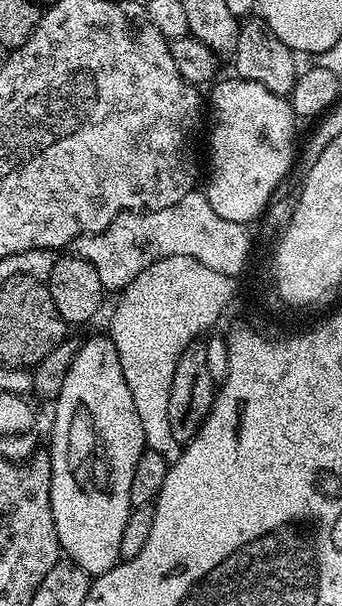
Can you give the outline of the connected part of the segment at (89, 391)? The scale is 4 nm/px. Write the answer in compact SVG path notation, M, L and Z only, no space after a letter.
M107 335L92 336L81 343L74 362L70 362L70 370L54 407L52 445L46 448L52 467L50 510L54 514L54 530L58 534L61 553L73 564L82 566L89 577L95 578L106 574L120 560L122 530L126 530L126 518L133 510L130 481L134 479L138 458L146 451L142 421L123 377L118 350Z

